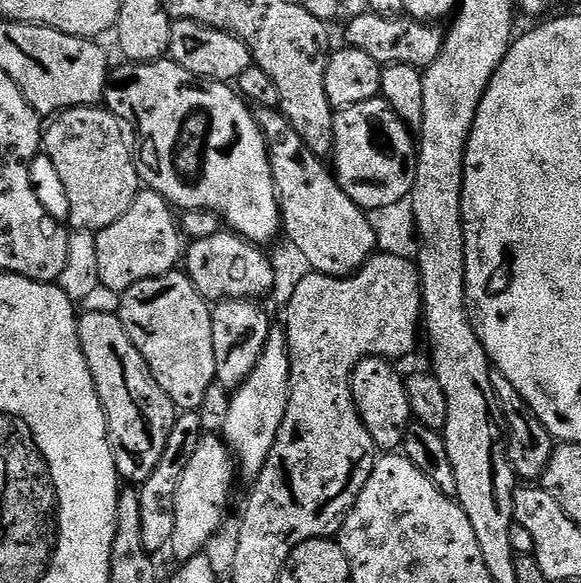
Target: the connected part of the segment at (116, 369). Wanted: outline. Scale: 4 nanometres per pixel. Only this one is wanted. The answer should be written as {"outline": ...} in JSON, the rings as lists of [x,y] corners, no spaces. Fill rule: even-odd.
{"outline":[[[85,311],[80,316],[81,346],[85,349],[87,365],[93,371],[93,380],[97,382],[97,392],[101,394],[101,403],[105,406],[105,415],[109,419],[109,433],[116,447],[117,473],[126,484],[145,483],[157,466],[163,461],[171,433],[177,424],[178,409],[167,397],[155,379],[143,353],[135,345],[123,325],[120,314]]]}

